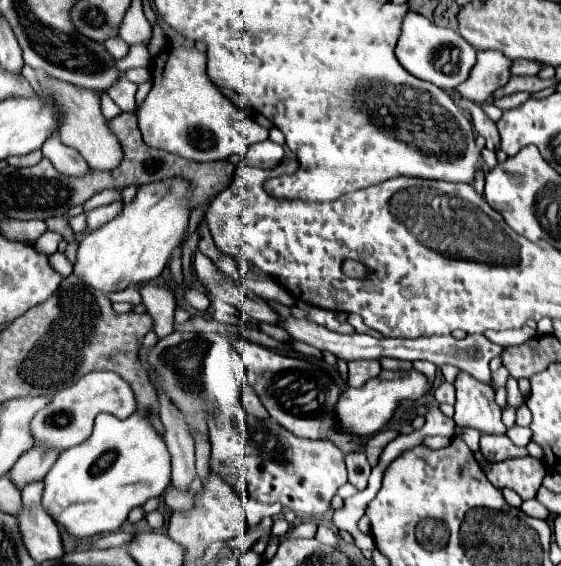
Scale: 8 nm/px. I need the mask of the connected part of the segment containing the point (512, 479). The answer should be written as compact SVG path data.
M531 455L521 459L507 459L501 463L489 463L489 467L485 469L487 479L497 489L509 487L521 499L535 499L545 473L545 465Z

